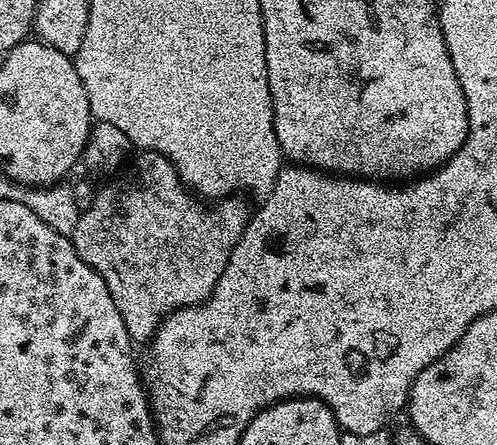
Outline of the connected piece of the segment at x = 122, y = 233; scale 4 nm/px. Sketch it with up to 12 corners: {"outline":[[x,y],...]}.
{"outline":[[142,154],[72,243],[131,341],[205,304],[246,228]]}

